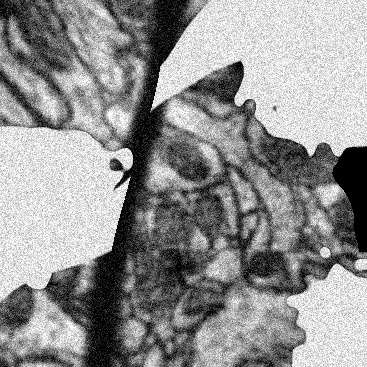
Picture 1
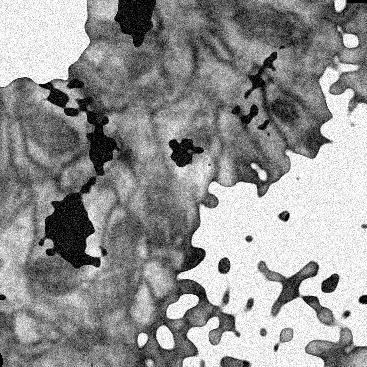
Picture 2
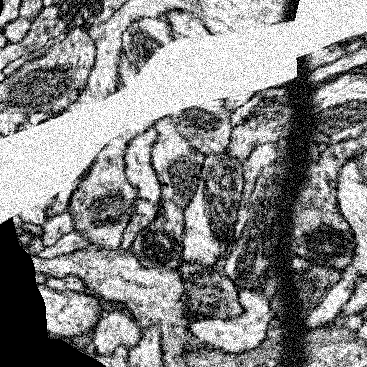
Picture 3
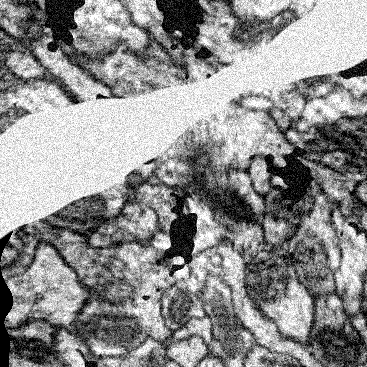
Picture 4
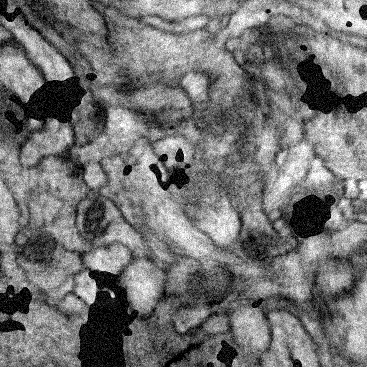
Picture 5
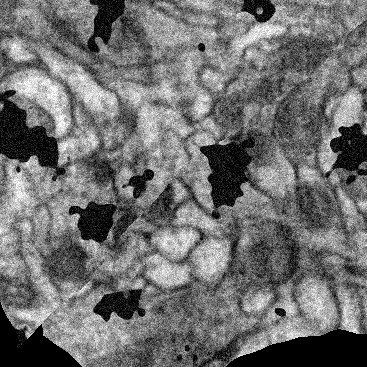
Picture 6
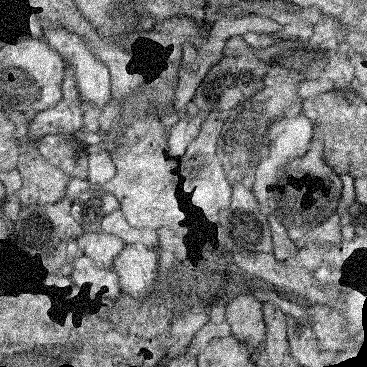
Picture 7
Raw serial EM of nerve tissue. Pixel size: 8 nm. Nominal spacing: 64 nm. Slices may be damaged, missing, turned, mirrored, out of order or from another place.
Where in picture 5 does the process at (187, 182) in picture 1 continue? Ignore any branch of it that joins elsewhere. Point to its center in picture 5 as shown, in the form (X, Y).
(234, 111)

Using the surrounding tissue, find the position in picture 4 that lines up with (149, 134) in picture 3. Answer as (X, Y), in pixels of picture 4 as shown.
(339, 219)

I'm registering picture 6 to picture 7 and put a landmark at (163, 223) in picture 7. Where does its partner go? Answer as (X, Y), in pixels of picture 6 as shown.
(239, 205)

